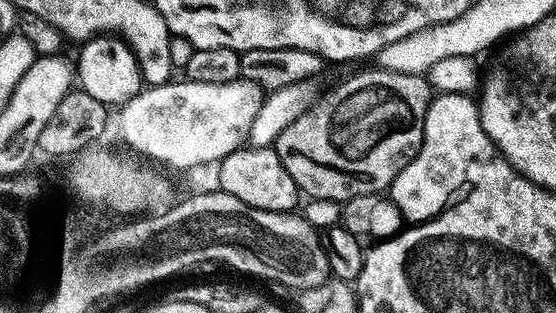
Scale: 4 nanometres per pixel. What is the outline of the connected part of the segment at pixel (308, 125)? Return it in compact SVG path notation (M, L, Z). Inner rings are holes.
M380 68L363 70L345 78L334 90L320 95L307 112L296 118L277 137L275 149L283 167L294 178L298 191L309 198L344 203L355 196L381 194L392 186L395 176L419 152L423 144L423 124L435 91L424 74L404 74Z

